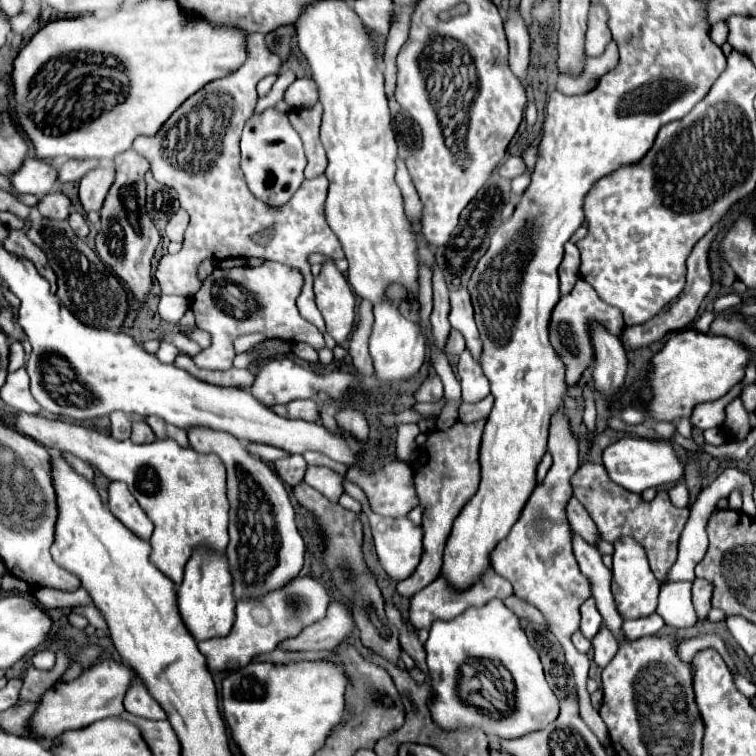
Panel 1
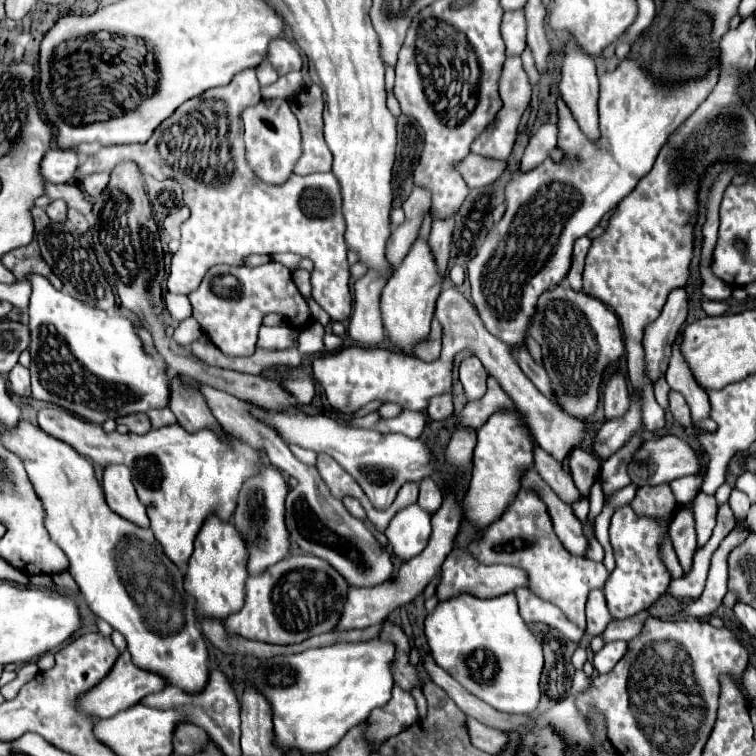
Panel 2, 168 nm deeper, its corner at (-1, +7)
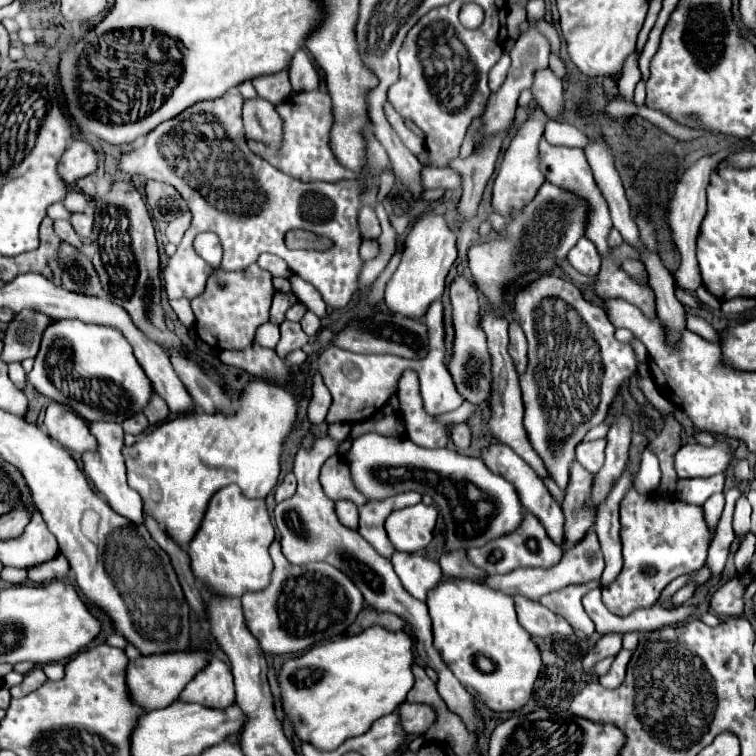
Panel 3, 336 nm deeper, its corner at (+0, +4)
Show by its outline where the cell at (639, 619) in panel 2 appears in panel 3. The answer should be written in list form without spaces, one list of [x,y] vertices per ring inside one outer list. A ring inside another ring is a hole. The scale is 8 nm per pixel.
[[[608,633],[608,635],[602,635],[596,645],[588,651],[588,655],[584,657],[584,673],[586,675],[592,675],[592,669],[598,661],[610,657],[610,655],[616,655],[618,651],[622,649],[622,635],[618,633]]]

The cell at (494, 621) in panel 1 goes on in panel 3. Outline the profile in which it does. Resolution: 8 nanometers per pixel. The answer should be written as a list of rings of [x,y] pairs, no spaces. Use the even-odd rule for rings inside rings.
[[[442,577],[440,583],[428,591],[426,605],[430,609],[432,627],[434,627],[434,645],[440,649],[446,665],[464,685],[464,689],[492,711],[516,711],[520,709],[532,695],[532,685],[540,673],[542,659],[536,643],[530,633],[522,629],[516,619],[514,599],[504,595],[502,591],[490,589],[482,583],[466,581],[466,579],[450,579]]]

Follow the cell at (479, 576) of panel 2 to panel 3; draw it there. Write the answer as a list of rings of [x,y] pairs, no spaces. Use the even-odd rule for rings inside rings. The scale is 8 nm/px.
[[[590,529],[586,533],[586,537],[574,545],[572,549],[566,551],[566,555],[562,557],[562,561],[558,565],[554,565],[552,569],[516,569],[508,575],[492,575],[486,579],[486,585],[492,587],[492,589],[498,589],[502,593],[508,593],[508,595],[524,595],[532,601],[538,601],[542,595],[548,595],[552,591],[558,591],[558,589],[564,589],[568,585],[580,585],[580,583],[588,583],[588,581],[598,581],[600,579],[600,573],[604,571],[604,557],[602,557],[602,551],[600,551],[600,543],[598,543],[598,537],[596,533]]]

